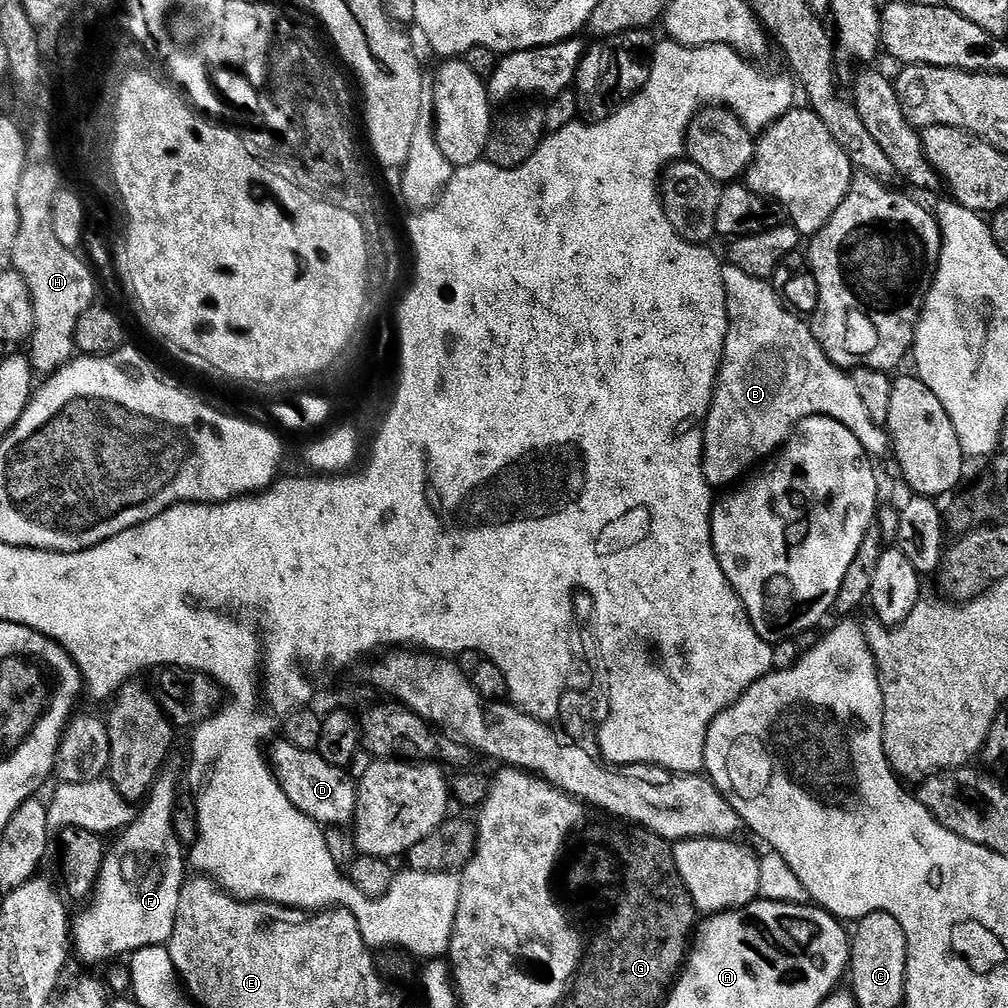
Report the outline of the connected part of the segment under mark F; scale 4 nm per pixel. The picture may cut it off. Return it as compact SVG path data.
M161 771L156 783L152 785L151 792L143 801L144 809L140 808L133 823L119 833L120 841L113 848L111 845L107 849L96 891L92 893L87 905L89 908L80 917L75 917L74 952L88 964L100 964L103 960L112 962L117 958L127 957L140 948L164 946L172 938L178 902L186 883L186 848L180 843L174 826L178 791L176 792L176 776L168 771Z

